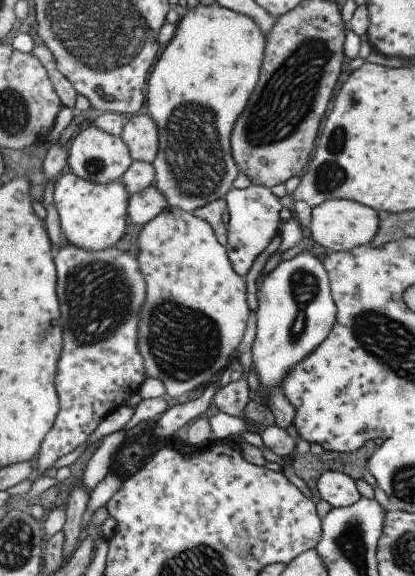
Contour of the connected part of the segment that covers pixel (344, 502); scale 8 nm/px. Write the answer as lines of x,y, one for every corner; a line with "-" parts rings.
326,472
317,483
320,498
334,508
345,508
362,499
355,478
344,472

